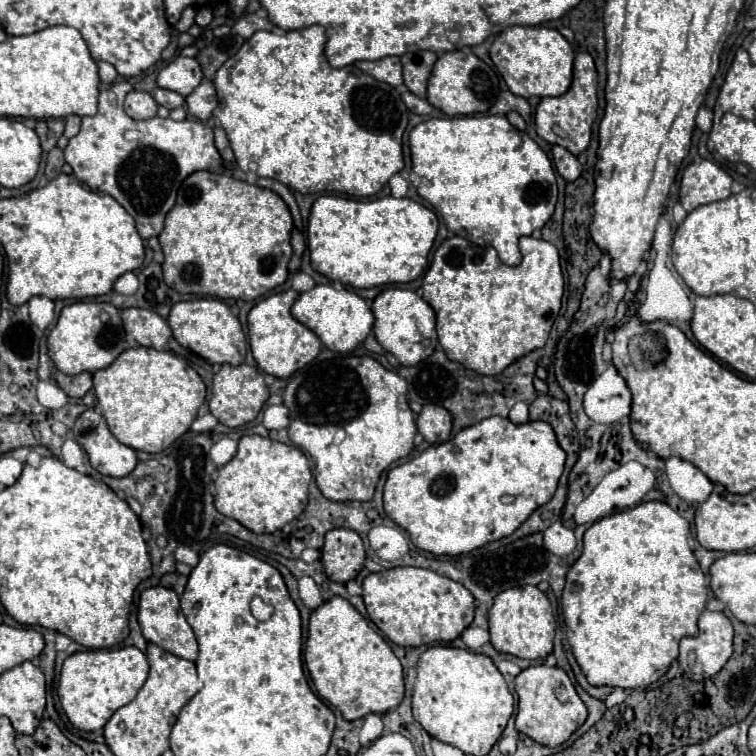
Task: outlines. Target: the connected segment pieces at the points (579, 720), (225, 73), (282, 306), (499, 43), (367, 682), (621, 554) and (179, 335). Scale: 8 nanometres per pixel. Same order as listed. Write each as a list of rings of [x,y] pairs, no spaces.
[[[545,664],[529,666],[515,678],[515,692],[519,696],[515,728],[543,746],[561,746],[587,718],[587,708],[575,692],[569,676],[561,668],[549,668]]]
[[[309,26],[301,30],[289,30],[285,34],[273,34],[273,32],[255,32],[249,40],[243,42],[243,46],[237,50],[235,56],[231,56],[215,74],[213,86],[217,90],[217,100],[219,106],[213,110],[213,116],[219,118],[223,130],[227,132],[229,144],[235,152],[235,162],[243,172],[255,170],[257,176],[267,176],[283,182],[291,190],[297,190],[301,194],[315,194],[315,192],[341,192],[349,196],[373,196],[377,194],[387,180],[397,174],[403,168],[403,152],[401,152],[401,138],[407,126],[407,108],[399,96],[399,92],[393,86],[387,86],[385,82],[379,82],[371,78],[369,74],[361,72],[355,66],[345,66],[345,68],[331,68],[325,54],[323,46],[327,42],[325,28],[323,26]]]
[[[295,290],[273,294],[265,300],[259,300],[247,316],[251,354],[257,362],[257,366],[265,374],[271,374],[275,378],[289,378],[293,372],[301,370],[311,360],[315,360],[315,356],[321,350],[319,338],[307,326],[303,326],[301,322],[297,322],[291,316],[291,306],[297,296],[299,296],[299,292],[295,292]]]
[[[509,26],[489,48],[489,56],[515,96],[561,96],[569,90],[573,78],[575,52],[571,44],[547,26]]]
[[[333,596],[319,610],[311,612],[305,666],[319,696],[335,706],[349,722],[367,714],[385,714],[399,706],[405,694],[403,668],[391,646],[341,596]]]
[[[643,502],[635,508],[629,510],[621,510],[615,512],[611,516],[605,516],[597,522],[593,522],[587,530],[585,530],[585,538],[583,538],[583,554],[579,556],[579,560],[571,566],[569,574],[567,574],[567,582],[565,582],[565,590],[563,590],[563,598],[561,598],[561,608],[563,608],[563,616],[565,616],[565,626],[567,626],[567,642],[571,646],[571,652],[577,660],[577,664],[581,666],[587,682],[591,686],[613,686],[613,688],[625,688],[625,690],[633,690],[639,686],[649,686],[653,682],[657,682],[671,666],[671,662],[679,656],[679,640],[685,636],[695,636],[697,630],[697,618],[699,614],[705,610],[705,602],[707,602],[707,584],[705,584],[705,574],[699,568],[699,562],[695,560],[689,544],[687,544],[687,536],[689,536],[689,522],[679,516],[671,506],[667,506],[665,502]]]
[[[195,298],[187,302],[177,302],[167,318],[169,328],[173,330],[175,340],[199,354],[211,364],[241,364],[247,354],[247,340],[241,328],[241,322],[231,312],[231,308],[217,298]]]

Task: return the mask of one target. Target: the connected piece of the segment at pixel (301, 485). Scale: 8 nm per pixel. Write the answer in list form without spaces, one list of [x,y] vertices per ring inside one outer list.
[[[249,434],[239,440],[237,454],[215,473],[215,508],[255,534],[275,532],[305,510],[311,476],[309,460],[299,448]]]

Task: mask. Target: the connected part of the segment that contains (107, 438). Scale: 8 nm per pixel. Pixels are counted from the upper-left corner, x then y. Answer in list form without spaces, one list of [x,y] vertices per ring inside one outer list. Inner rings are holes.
[[[85,410],[73,428],[75,440],[83,446],[89,462],[95,470],[107,476],[127,476],[137,466],[137,452],[121,442],[109,432],[105,418],[91,410]]]

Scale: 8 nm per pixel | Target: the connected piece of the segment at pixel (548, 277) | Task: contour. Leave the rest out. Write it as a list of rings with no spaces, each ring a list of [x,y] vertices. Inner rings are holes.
[[[459,236],[445,240],[435,250],[421,288],[425,302],[437,314],[439,344],[443,346],[449,360],[461,362],[465,368],[471,368],[479,374],[497,376],[519,356],[525,356],[531,350],[545,346],[549,330],[561,308],[561,296],[565,284],[561,274],[559,252],[551,242],[537,240],[533,236],[523,236],[521,254],[523,260],[519,266],[507,266],[499,260],[495,248],[481,248]]]

